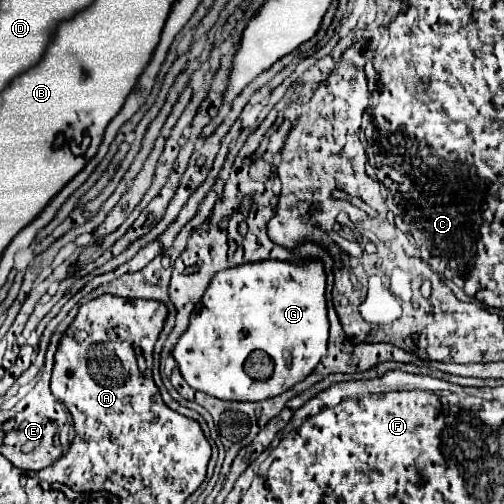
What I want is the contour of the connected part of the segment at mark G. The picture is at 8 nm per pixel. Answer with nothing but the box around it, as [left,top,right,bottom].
[173,260,329,402]

